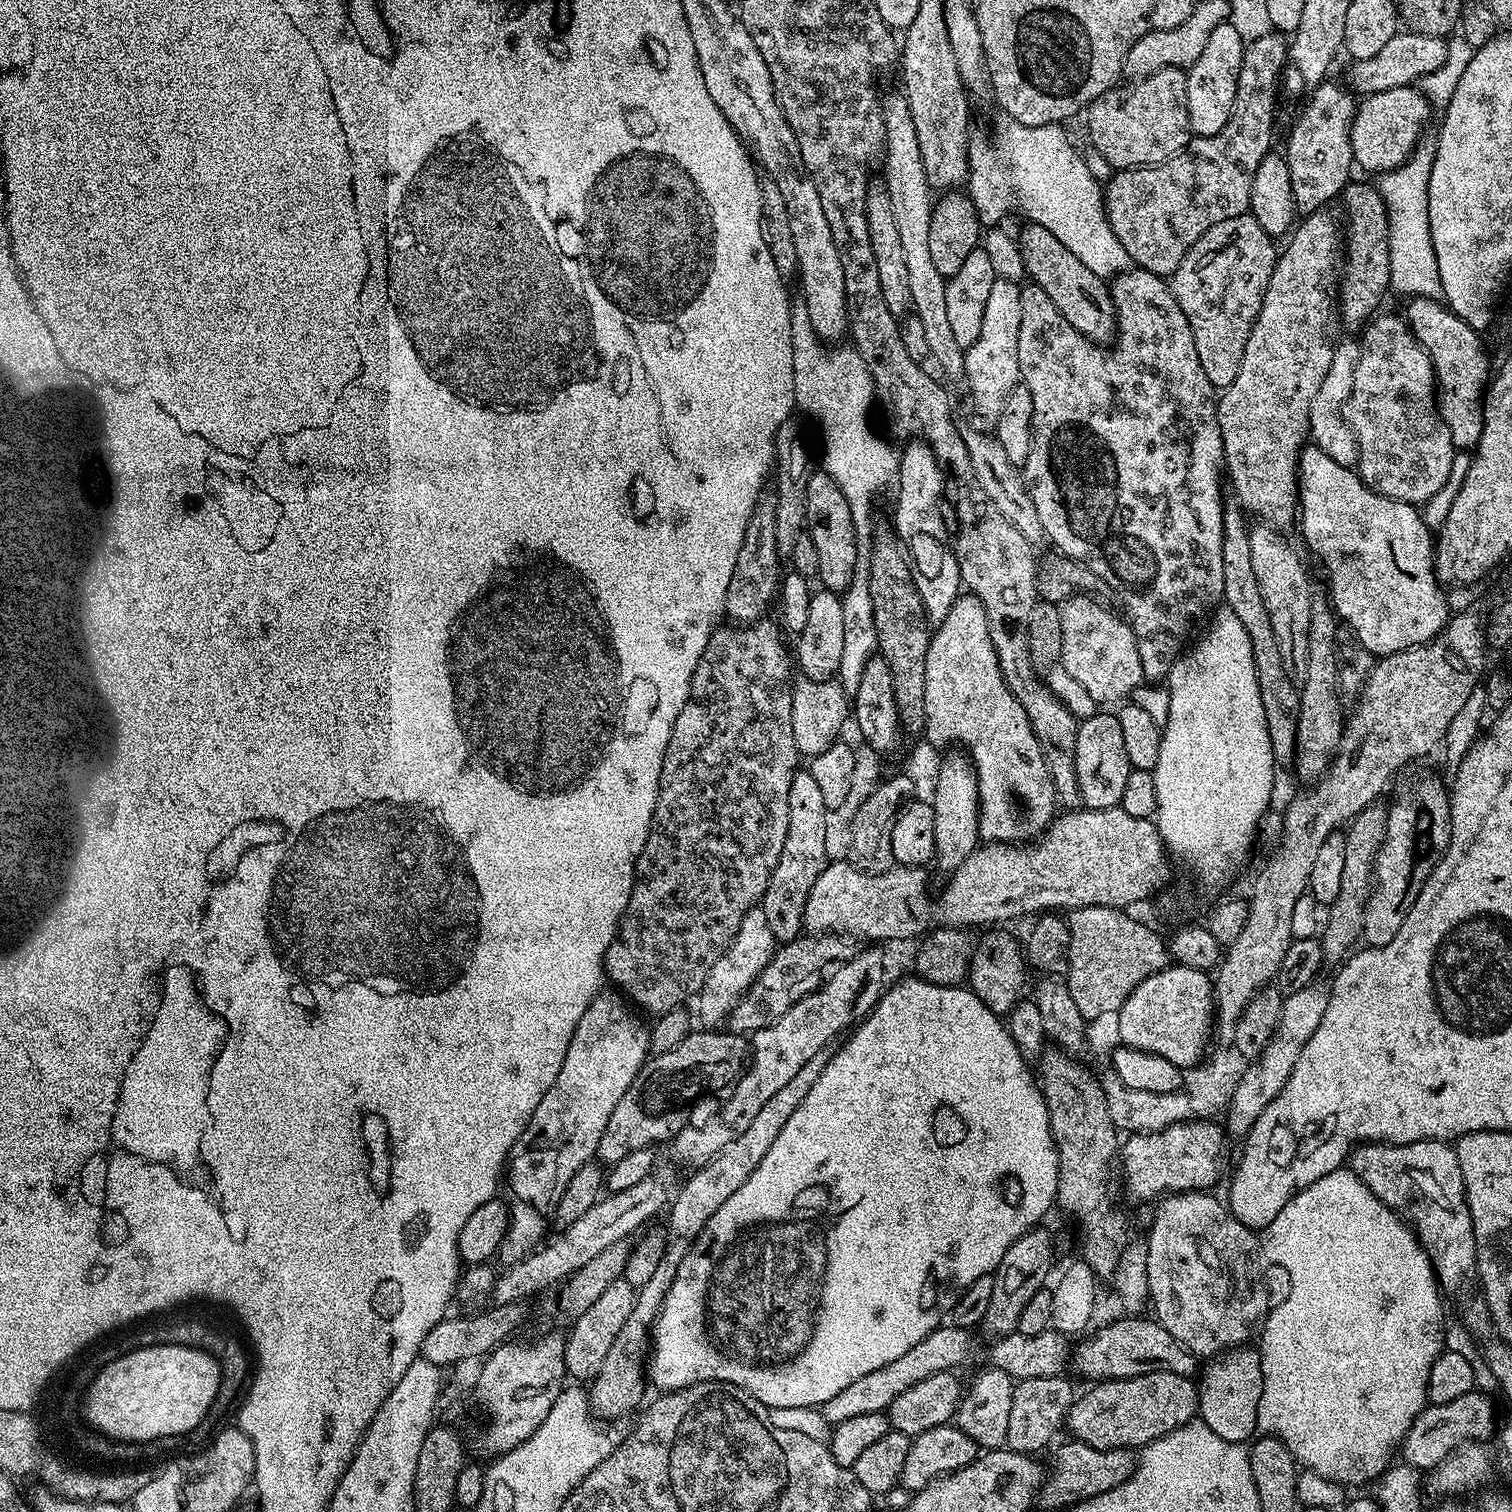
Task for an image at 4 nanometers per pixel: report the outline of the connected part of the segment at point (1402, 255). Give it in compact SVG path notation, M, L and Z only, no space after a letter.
M1417 147L1401 168L1382 172L1378 176L1378 187L1386 202L1390 222L1390 288L1401 292L1404 298L1441 295L1438 258L1434 254L1434 242L1430 238L1430 170L1436 157L1435 147Z

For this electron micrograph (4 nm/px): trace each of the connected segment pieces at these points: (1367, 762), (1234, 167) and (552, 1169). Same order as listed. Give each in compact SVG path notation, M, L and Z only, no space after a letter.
M1460 612L1451 617L1444 625L1444 630L1426 644L1407 648L1405 652L1395 652L1381 656L1371 665L1363 688L1358 693L1356 709L1351 709L1347 717L1344 733L1336 754L1328 766L1328 771L1311 786L1296 795L1289 808L1284 812L1284 830L1276 845L1276 853L1265 864L1252 884L1252 898L1248 903L1248 917L1241 928L1237 941L1227 945L1222 959L1214 972L1214 1016L1224 1028L1231 1029L1240 1020L1250 1001L1257 999L1260 991L1277 979L1279 967L1282 966L1286 952L1292 945L1293 936L1290 921L1293 919L1295 902L1308 892L1310 870L1314 870L1314 861L1322 842L1328 835L1347 825L1364 808L1381 799L1380 791L1388 784L1388 779L1403 764L1416 760L1427 752L1441 747L1447 727L1454 719L1454 714L1466 705L1470 694L1478 688L1476 679L1484 672L1484 636L1485 621L1476 612Z
M1271 34L1272 36L1260 36L1256 41L1249 43L1244 49L1244 57L1242 58L1242 66L1240 67L1240 87L1238 89L1238 99L1236 107L1232 109L1232 117L1228 119L1228 125L1218 134L1213 136L1196 136L1189 140L1183 152L1170 157L1164 164L1153 164L1151 166L1141 166L1138 168L1125 168L1115 173L1109 184L1103 189L1104 209L1108 212L1108 221L1114 230L1114 234L1118 238L1118 242L1122 242L1122 246L1126 246L1126 254L1129 261L1135 267L1144 268L1147 272L1153 272L1155 276L1170 278L1178 270L1178 266L1186 258L1186 254L1194 247L1202 238L1202 234L1206 234L1206 230L1210 230L1210 226L1214 226L1218 222L1226 222L1226 218L1234 218L1235 216L1245 215L1249 211L1248 203L1250 202L1250 186L1254 182L1254 174L1258 170L1258 166L1262 162L1264 156L1269 155L1272 144L1272 115L1276 112L1276 92L1281 87L1281 73L1285 67L1286 61L1290 56L1290 48L1286 43L1285 37L1280 34Z
M601 990L590 1002L590 1006L586 1006L586 1014L582 1014L570 1038L562 1070L558 1070L558 1078L554 1078L554 1086L550 1086L550 1090L546 1090L546 1098L538 1102L538 1110L534 1110L530 1122L524 1127L518 1142L512 1148L512 1155L508 1157L506 1188L508 1184L516 1201L511 1201L508 1235L500 1244L498 1253L499 1259L505 1260L505 1265L511 1266L517 1260L523 1260L545 1239L544 1231L547 1230L548 1223L553 1223L556 1207L562 1198L562 1190L566 1190L570 1178L578 1174L581 1166L596 1156L598 1142L606 1130L606 1122L610 1122L614 1106L622 1102L622 1094L626 1094L626 1090L640 1073L641 1066L649 1059L649 1025L644 1025L635 1016L637 1013L633 1005L619 991L611 991Z

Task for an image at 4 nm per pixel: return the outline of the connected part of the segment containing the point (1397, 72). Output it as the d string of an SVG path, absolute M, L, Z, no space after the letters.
M1400 30L1374 58L1355 61L1348 72L1347 83L1353 93L1361 97L1375 92L1409 87L1413 82L1423 81L1431 72L1437 72L1448 57L1448 44L1442 36L1423 36L1411 30Z

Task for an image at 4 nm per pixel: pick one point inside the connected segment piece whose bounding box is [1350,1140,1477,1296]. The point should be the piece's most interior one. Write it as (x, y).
(1422, 1183)

